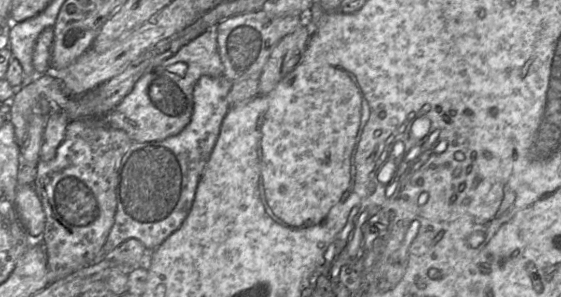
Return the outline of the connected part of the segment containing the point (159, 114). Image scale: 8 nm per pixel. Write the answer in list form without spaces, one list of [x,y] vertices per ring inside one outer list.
[[[217,26],[210,27],[176,54],[145,73],[130,93],[102,118],[110,126],[125,131],[136,142],[160,141],[177,135],[191,120],[194,87],[204,75],[224,76],[224,66],[218,52]]]

